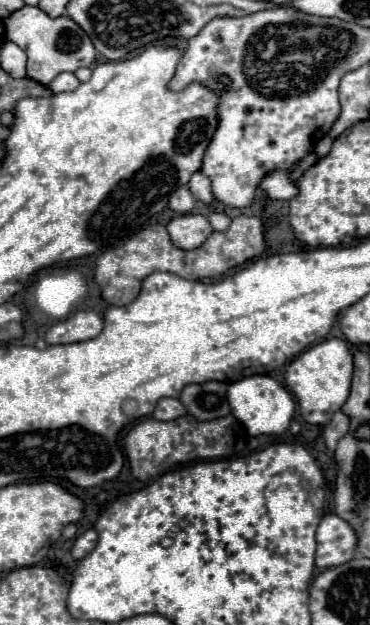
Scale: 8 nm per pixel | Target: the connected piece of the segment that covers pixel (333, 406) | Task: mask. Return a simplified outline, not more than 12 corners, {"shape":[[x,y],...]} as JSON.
{"shape":[[340,338],[306,348],[284,378],[302,418],[328,424],[350,392]]}

